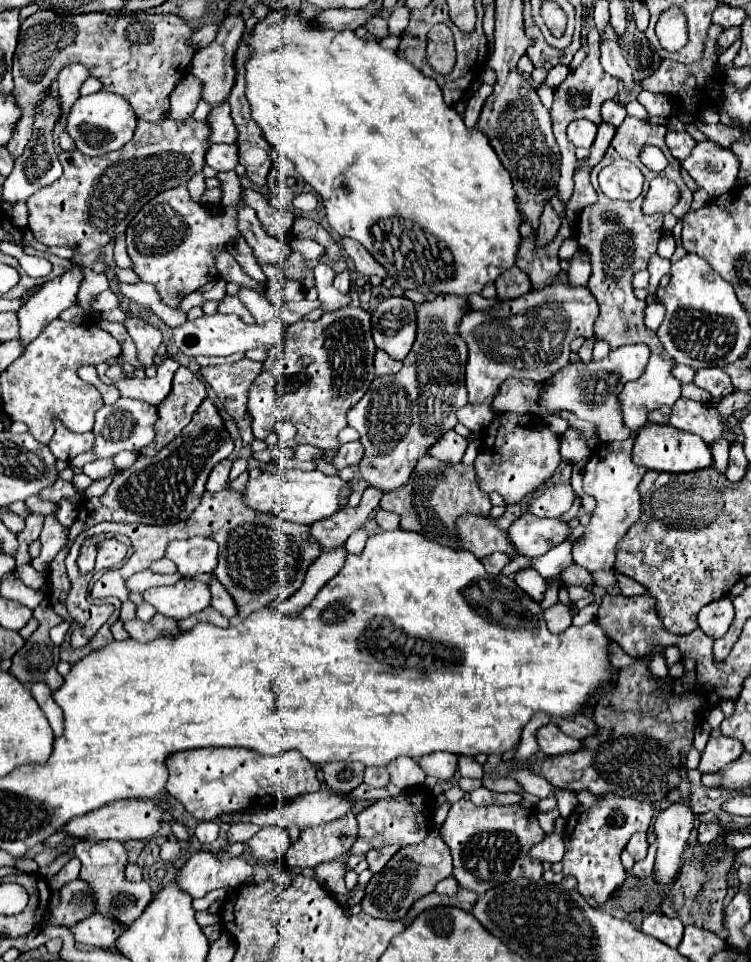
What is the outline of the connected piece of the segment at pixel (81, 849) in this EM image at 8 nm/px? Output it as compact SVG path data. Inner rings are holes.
M80 841L74 847L74 855L82 861L82 869L80 869L80 879L86 881L92 889L92 895L96 897L94 901L94 913L106 915L116 921L122 923L124 927L130 927L146 909L146 905L152 899L152 891L148 883L132 883L126 879L124 869L128 865L128 855L126 849L120 841Z

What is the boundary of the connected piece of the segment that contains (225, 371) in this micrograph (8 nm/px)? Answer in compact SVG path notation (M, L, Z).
M240 359L230 365L216 365L202 369L204 379L224 401L226 411L236 419L248 413L246 411L248 389L260 373L262 373L262 363L250 359Z

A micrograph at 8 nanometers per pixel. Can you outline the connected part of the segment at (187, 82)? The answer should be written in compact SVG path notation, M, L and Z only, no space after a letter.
M188 73L172 91L170 117L174 117L174 121L186 121L194 113L198 101L200 101L200 83L192 73Z

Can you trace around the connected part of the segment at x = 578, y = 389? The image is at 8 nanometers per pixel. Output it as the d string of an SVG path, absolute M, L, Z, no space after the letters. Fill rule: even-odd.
M624 345L612 349L600 361L592 359L588 363L582 361L568 363L566 367L562 367L562 371L554 373L550 379L542 383L542 393L538 395L538 405L542 409L542 415L556 415L560 411L570 411L576 417L596 425L598 435L604 443L628 439L632 433L622 423L618 395L626 381L634 381L644 373L648 357L650 357L650 349L646 345Z

